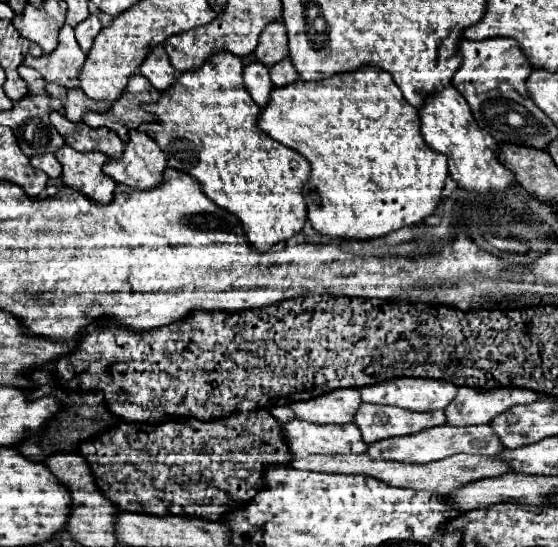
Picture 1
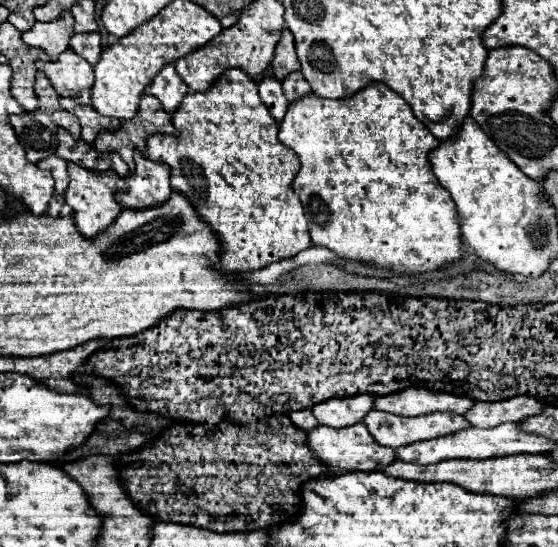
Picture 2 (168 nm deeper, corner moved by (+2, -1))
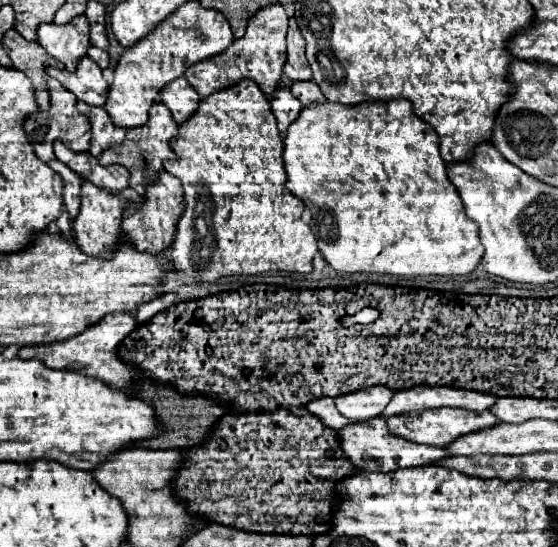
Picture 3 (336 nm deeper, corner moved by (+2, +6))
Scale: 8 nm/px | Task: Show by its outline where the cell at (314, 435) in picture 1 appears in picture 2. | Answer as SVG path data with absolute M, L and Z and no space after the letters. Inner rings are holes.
M358 422L354 426L346 426L346 428L330 428L330 426L310 428L306 432L306 442L308 442L308 448L312 450L312 454L324 466L338 466L338 468L342 468L342 472L352 472L352 470L374 472L374 470L382 470L384 466L388 466L390 462L396 460L396 452L392 448L380 446L362 422Z

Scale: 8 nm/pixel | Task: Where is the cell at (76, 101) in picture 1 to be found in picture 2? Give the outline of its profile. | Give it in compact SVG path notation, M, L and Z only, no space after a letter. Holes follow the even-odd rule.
M76 104L72 114L76 114L76 118L80 120L82 140L88 144L94 142L94 138L100 130L116 130L120 126L120 120L110 120L108 116L98 116L98 112L94 112L92 106Z

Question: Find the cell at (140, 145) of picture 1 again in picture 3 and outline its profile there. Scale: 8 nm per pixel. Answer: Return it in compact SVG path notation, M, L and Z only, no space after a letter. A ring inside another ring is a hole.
M162 171L158 173L158 179L146 187L146 199L142 203L128 205L122 221L122 231L126 233L128 243L132 243L136 249L140 249L142 253L158 255L172 245L178 217L182 217L182 213L184 213L182 183L174 175Z

